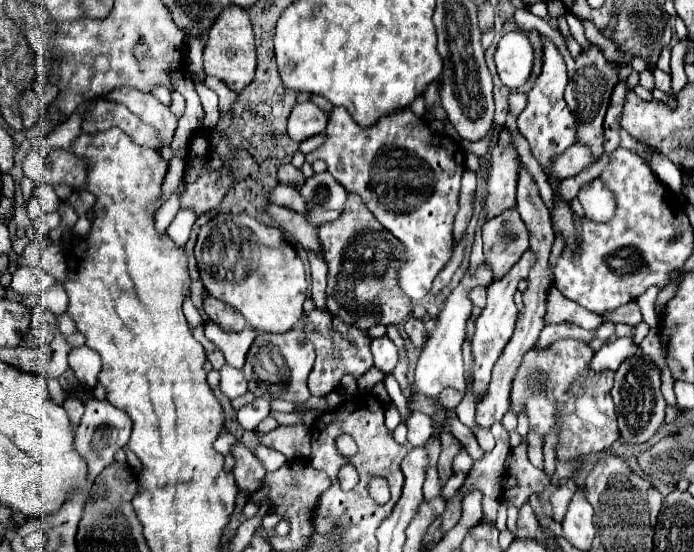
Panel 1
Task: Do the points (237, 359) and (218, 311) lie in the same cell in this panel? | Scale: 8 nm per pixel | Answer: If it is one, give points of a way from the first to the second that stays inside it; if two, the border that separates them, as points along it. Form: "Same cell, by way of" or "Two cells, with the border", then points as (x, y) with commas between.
Two cells, with the border (211, 321), (218, 324), (218, 326), (226, 330), (226, 332), (242, 332), (242, 330), (244, 330), (244, 328), (247, 327)

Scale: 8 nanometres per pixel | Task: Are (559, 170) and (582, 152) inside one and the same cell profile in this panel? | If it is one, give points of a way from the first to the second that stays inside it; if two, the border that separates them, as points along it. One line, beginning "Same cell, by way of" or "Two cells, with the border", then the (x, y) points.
Same cell, by way of (567, 169)

